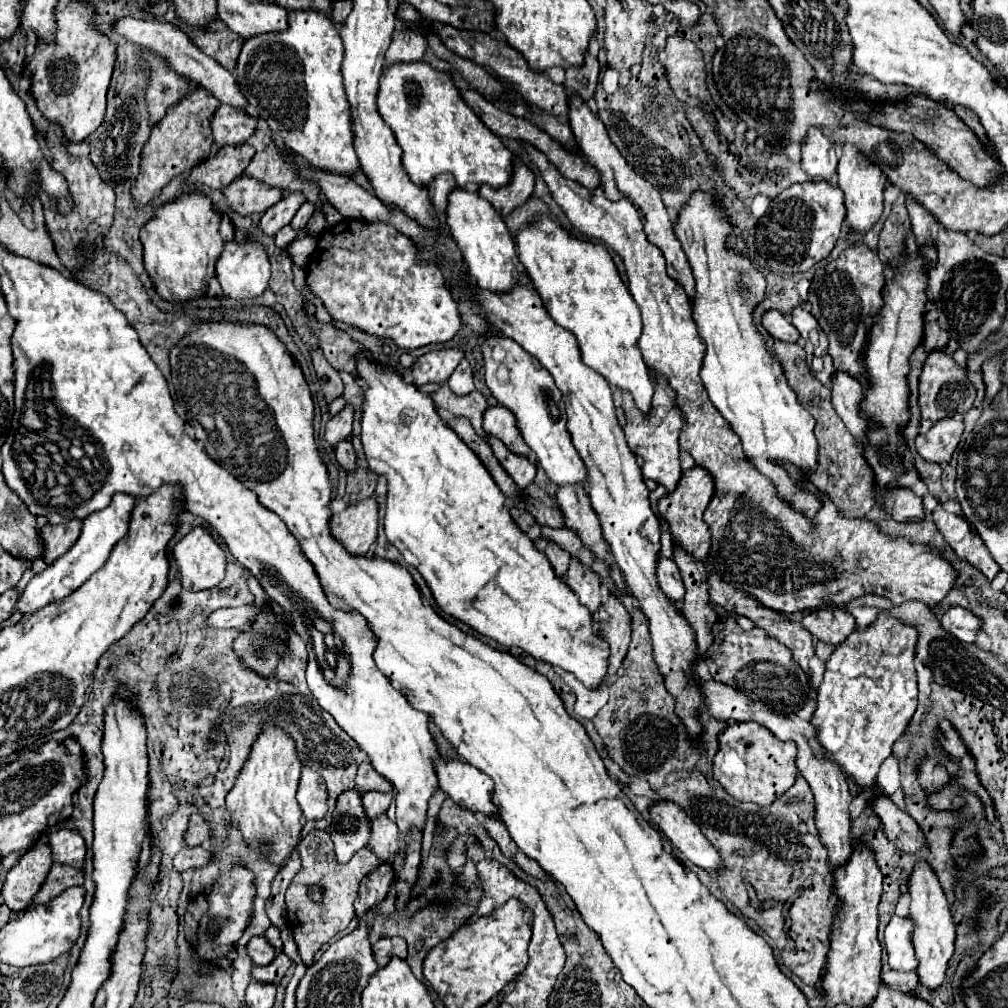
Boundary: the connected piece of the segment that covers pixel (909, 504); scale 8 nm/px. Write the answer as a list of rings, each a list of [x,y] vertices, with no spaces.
[[[886,488],[884,508],[898,522],[918,522],[924,516],[922,498],[916,496],[910,488]]]

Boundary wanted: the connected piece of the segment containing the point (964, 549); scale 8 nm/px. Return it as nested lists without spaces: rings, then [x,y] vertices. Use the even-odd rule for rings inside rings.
[[[938,504],[932,516],[934,516],[936,528],[942,532],[948,546],[956,552],[958,558],[970,562],[974,568],[986,574],[988,580],[992,580],[1000,572],[1000,566],[992,560],[978,532],[974,532],[974,528],[966,522],[962,514],[950,514],[944,510],[942,504]]]

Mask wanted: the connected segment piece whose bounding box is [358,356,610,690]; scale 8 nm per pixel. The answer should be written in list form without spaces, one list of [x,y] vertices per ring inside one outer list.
[[[362,356],[358,358],[358,372],[366,382],[362,418],[364,454],[370,470],[388,476],[384,516],[388,540],[402,552],[406,562],[422,574],[436,604],[446,614],[504,646],[518,646],[540,662],[560,666],[564,672],[574,674],[586,688],[596,690],[608,672],[610,646],[600,630],[594,628],[590,610],[580,604],[570,586],[556,576],[546,554],[534,546],[516,526],[510,512],[506,512],[506,496],[502,496],[484,464],[436,414],[430,394],[422,394],[396,372],[384,370]]]

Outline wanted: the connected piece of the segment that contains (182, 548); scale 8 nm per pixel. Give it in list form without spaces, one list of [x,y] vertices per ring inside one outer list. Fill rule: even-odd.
[[[194,526],[174,548],[182,586],[190,592],[208,590],[224,580],[226,554],[202,526]]]

